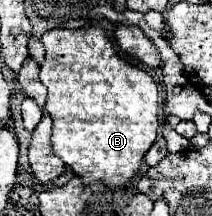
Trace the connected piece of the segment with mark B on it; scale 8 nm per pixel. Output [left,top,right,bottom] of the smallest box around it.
[40,26,158,186]

